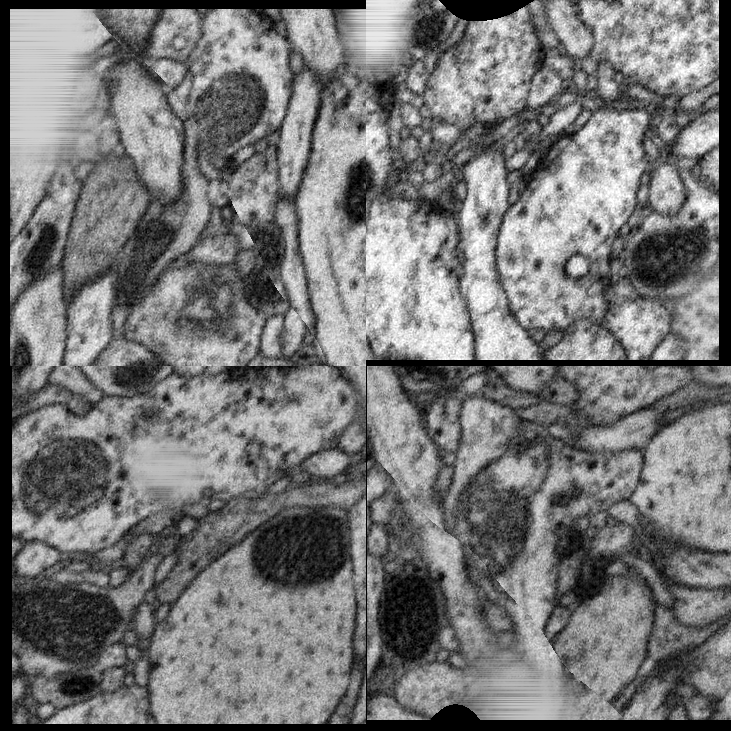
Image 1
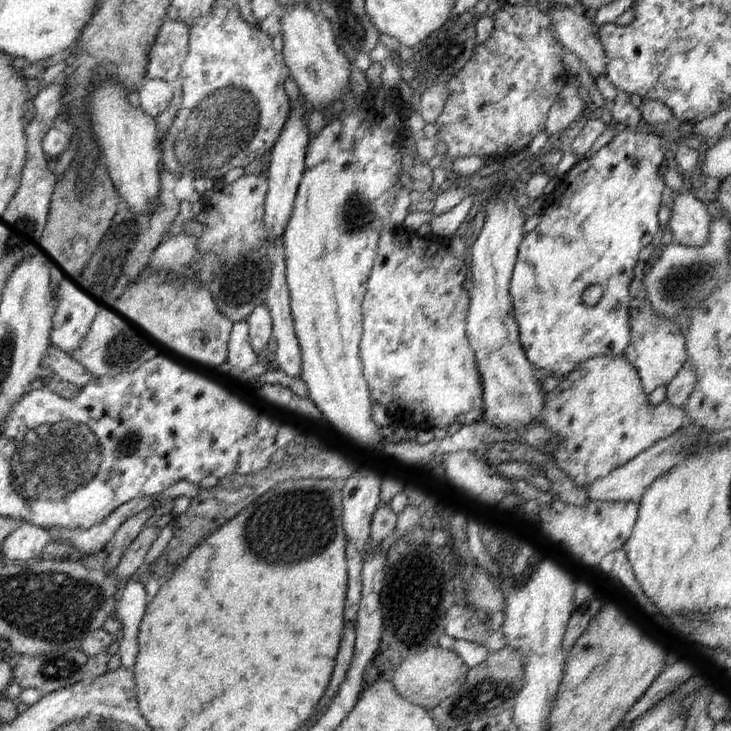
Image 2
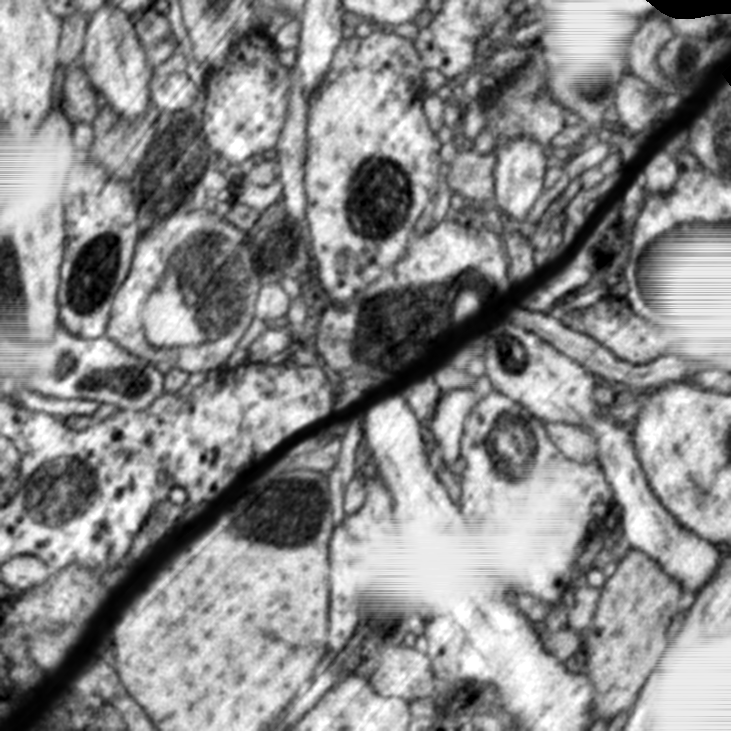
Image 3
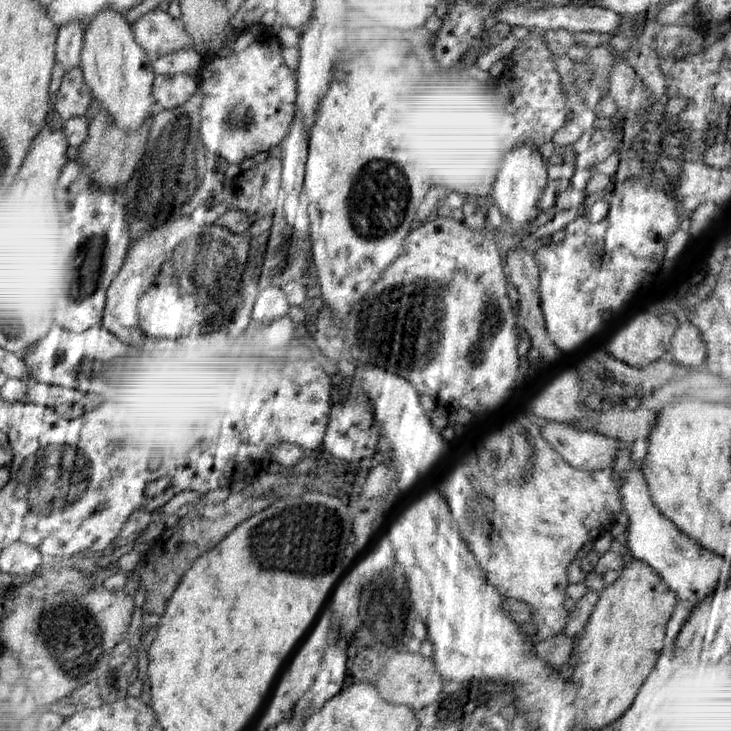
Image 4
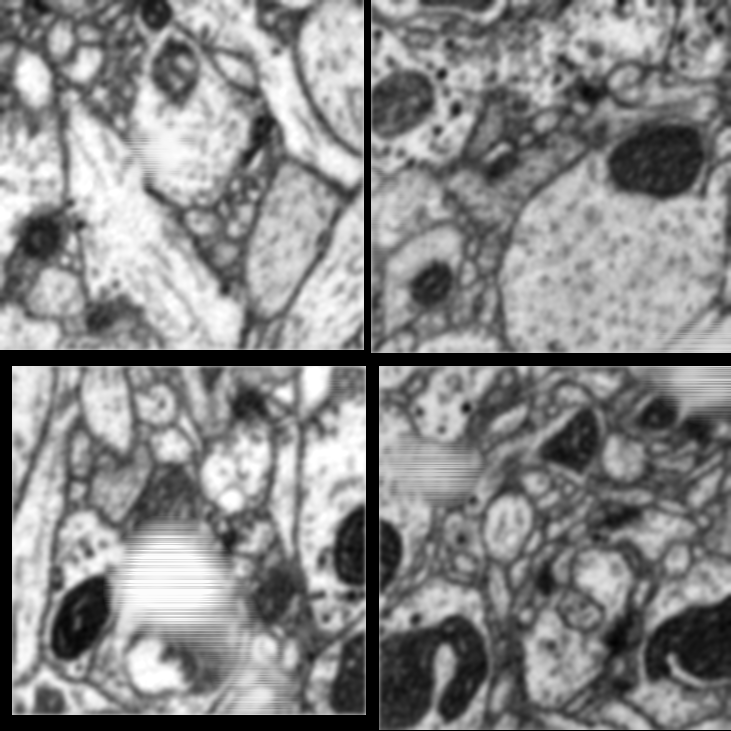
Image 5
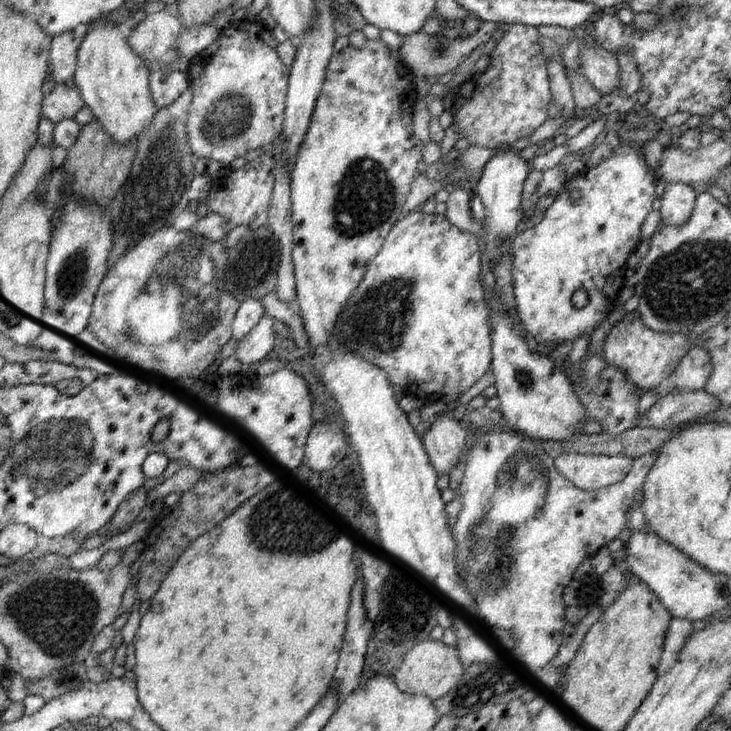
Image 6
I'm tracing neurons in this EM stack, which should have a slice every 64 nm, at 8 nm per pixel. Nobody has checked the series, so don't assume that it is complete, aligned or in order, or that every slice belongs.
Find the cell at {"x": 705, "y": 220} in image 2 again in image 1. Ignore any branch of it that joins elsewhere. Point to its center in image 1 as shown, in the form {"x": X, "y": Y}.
{"x": 666, "y": 191}

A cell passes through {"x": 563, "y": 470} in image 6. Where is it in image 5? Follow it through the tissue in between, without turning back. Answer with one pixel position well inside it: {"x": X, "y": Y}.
{"x": 239, "y": 72}

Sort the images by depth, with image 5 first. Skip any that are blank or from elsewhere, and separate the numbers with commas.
5, 3, 4, 6, 1, 2

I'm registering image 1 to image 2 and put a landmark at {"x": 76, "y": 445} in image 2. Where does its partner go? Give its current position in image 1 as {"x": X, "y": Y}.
{"x": 87, "y": 465}

